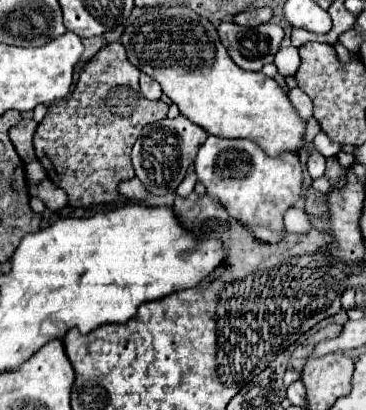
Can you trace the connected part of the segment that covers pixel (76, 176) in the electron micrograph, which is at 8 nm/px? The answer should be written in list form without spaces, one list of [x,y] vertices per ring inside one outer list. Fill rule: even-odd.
[[[108,43],[106,49],[100,49],[80,71],[80,79],[76,83],[76,89],[72,91],[72,97],[60,103],[54,103],[48,107],[46,117],[38,125],[34,133],[34,147],[36,157],[42,167],[46,169],[50,181],[66,191],[68,195],[68,207],[90,207],[96,203],[108,203],[118,197],[118,183],[124,179],[134,177],[132,167],[132,145],[138,139],[144,125],[160,121],[168,113],[168,105],[162,101],[146,101],[142,97],[138,87],[138,75],[140,71],[130,65],[126,59],[124,47],[116,43]]]

